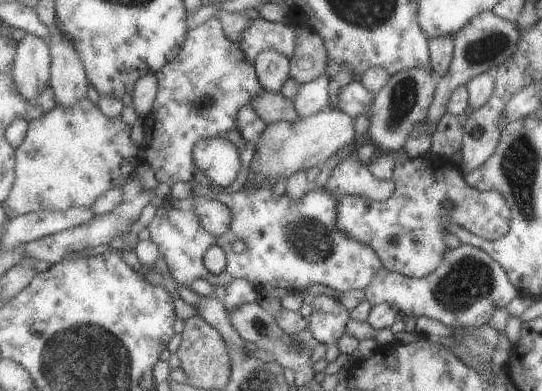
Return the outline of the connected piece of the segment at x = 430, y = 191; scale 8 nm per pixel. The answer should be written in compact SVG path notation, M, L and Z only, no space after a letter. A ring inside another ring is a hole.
M402 149L392 155L394 167L391 179L394 183L394 190L387 199L369 201L369 199L351 197L351 195L337 198L337 229L341 233L345 233L347 237L353 237L353 239L369 245L387 271L413 279L424 277L433 271L446 249L444 239L445 234L448 233L449 221L485 240L495 240L505 234L510 223L510 210L497 191L482 192L468 187L462 179L463 174L457 171L457 167L453 167L447 159L436 156L435 161L431 159L431 163L425 163L423 157L408 158ZM448 196L451 196L453 201L453 209L449 215L446 215L441 203Z

